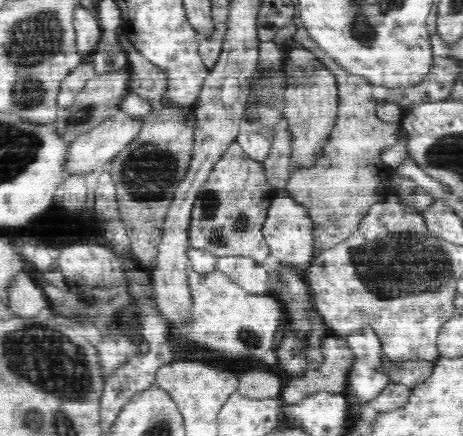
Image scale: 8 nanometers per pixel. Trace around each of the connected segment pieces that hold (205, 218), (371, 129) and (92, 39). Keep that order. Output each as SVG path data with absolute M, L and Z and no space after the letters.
M238 140L232 141L228 150L222 154L199 194L191 220L192 247L208 250L210 254L217 257L245 256L260 264L271 254L262 236L262 224L271 201L270 189L266 185L265 168L262 162L248 156Z
M316 50L316 60L322 62L336 80L337 119L323 159L311 170L296 171L285 188L285 194L304 207L304 214L312 221L310 239L314 257L352 236L372 204L379 203L390 194L388 178L391 170L382 162L381 156L388 147L398 146L405 140L401 121L389 123L380 120L377 112L382 102L374 98L372 86L359 76L348 74L330 56L326 56L325 50Z
M76 2L72 8L72 22L77 36L79 53L84 58L95 50L98 40L100 40L98 17L94 16L88 8L84 8L79 2Z

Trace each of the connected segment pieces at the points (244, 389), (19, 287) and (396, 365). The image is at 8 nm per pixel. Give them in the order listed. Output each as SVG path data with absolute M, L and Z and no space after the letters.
M271 370L266 372L246 372L238 375L237 394L244 400L263 400L268 398L280 398L281 390L286 379L282 374L276 374Z
M28 274L19 276L11 290L9 304L18 318L34 318L40 310L50 306L48 304L50 300L46 298L44 290L36 286L36 282Z
M380 350L380 364L378 369L384 372L390 383L412 387L420 384L425 377L432 372L434 361L423 358L400 358L400 360L390 360L388 356Z

